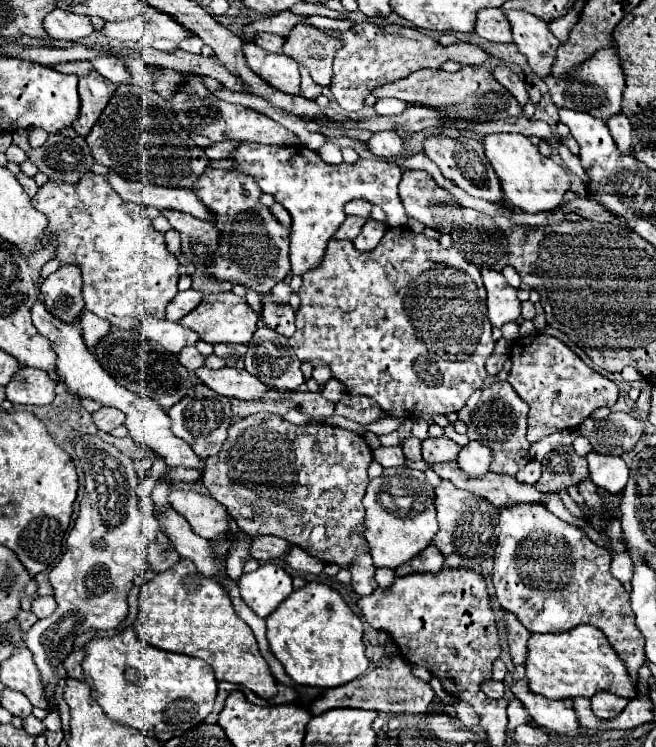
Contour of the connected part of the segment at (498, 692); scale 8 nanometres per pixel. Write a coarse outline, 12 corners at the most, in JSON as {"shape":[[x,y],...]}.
{"shape":[[488,680],[482,690],[488,698],[504,698],[504,682]]}

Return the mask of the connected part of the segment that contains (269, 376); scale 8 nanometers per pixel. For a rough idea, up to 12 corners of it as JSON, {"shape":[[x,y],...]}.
{"shape":[[260,326],[246,370],[274,390],[304,384],[288,338]]}

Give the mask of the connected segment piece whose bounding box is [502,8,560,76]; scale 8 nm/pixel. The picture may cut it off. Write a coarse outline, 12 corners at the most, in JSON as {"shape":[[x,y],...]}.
{"shape":[[504,10],[514,42],[548,76],[560,40],[530,12]]}

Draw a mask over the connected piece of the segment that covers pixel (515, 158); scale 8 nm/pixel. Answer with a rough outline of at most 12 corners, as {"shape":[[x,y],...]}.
{"shape":[[488,134],[484,152],[504,198],[554,210],[570,188],[562,166],[524,134]]}

